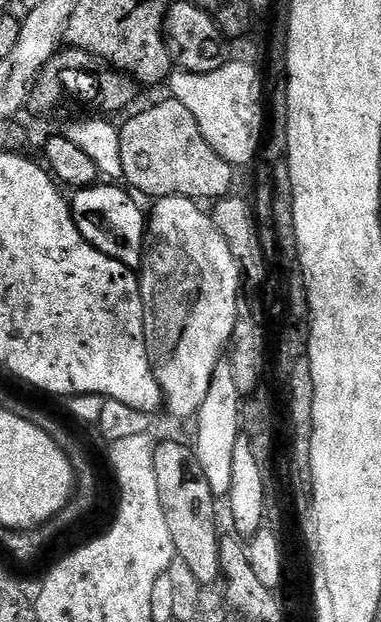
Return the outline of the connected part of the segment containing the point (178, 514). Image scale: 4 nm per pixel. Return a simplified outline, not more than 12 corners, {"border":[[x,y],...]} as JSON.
{"border":[[193,446],[154,449],[174,553],[219,582],[216,497]]}

